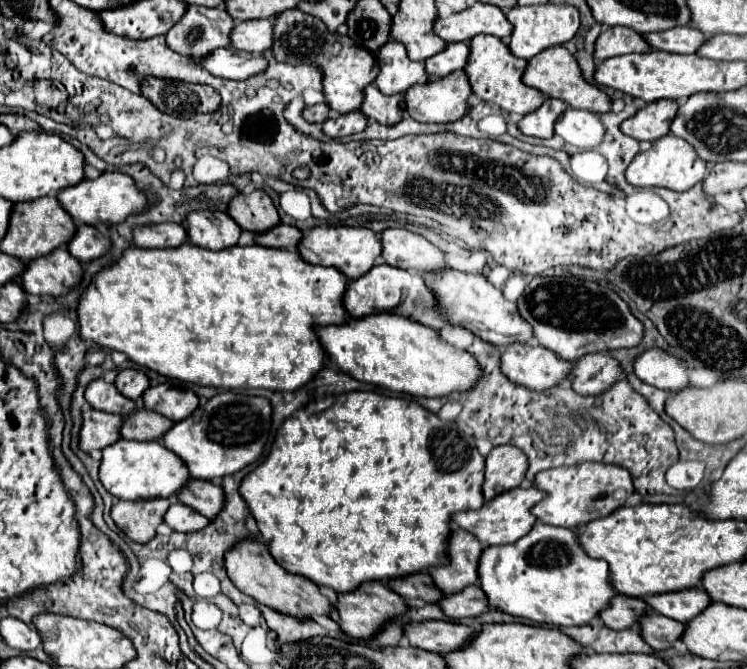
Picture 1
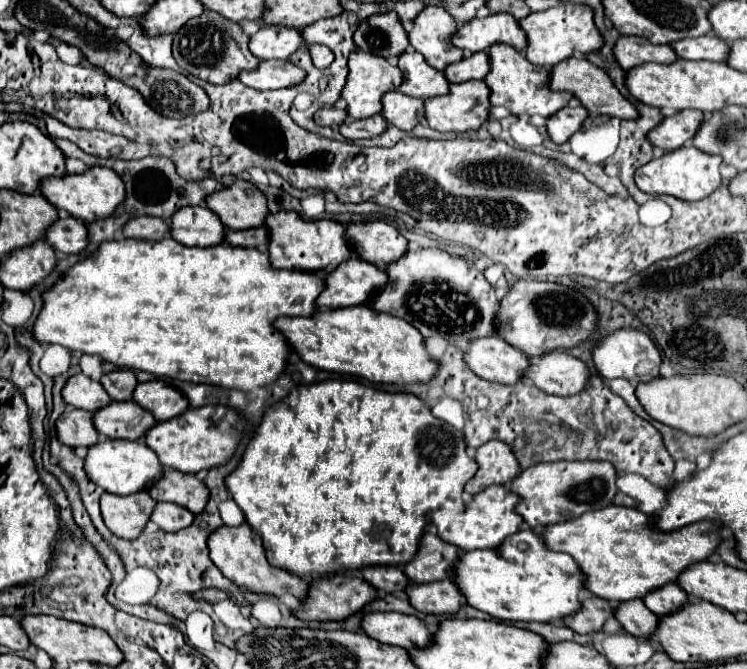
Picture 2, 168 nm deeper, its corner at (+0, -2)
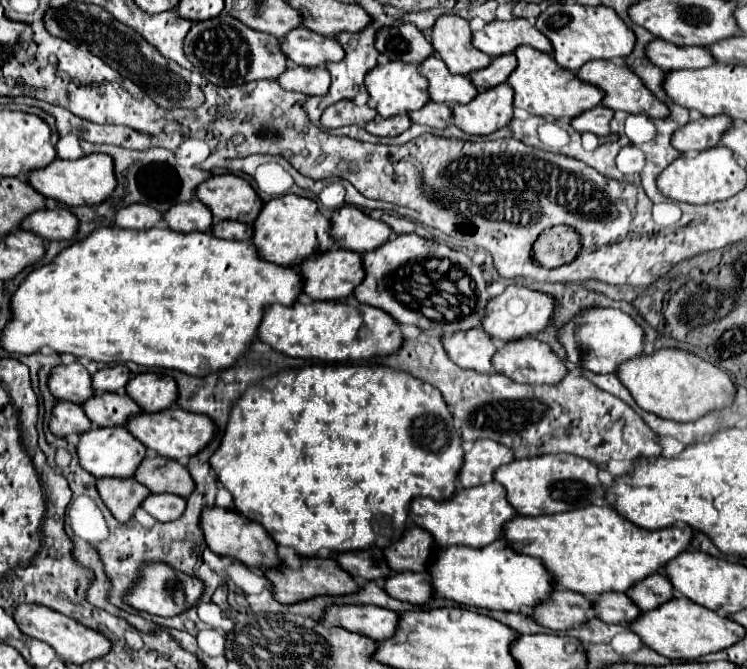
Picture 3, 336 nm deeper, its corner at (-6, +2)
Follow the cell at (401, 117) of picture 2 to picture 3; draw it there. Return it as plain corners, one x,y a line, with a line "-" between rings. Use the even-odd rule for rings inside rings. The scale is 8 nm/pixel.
428,101
422,109
410,111
408,117
410,117
412,123
436,127
436,129
444,129
446,125
452,123
452,109
450,109
450,105
446,105
446,103

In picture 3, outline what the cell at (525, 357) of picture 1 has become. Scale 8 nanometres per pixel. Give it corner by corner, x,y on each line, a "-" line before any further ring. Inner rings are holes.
482,327
442,337
442,343
456,365
478,373
494,373
492,357
498,351
498,345

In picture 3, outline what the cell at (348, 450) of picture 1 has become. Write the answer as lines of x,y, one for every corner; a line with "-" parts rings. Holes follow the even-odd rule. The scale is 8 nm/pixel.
316,365
292,371
280,371
274,377
268,377
260,383
254,383
246,389
246,393
234,403
228,419
226,433
222,437
222,445
212,455
212,469
218,475
218,481
234,495
236,509
264,525
268,535
278,543
292,547
298,557
306,559
316,555
320,549
328,549
330,553
344,553
344,551
360,551
360,549
386,549
398,539
402,539
408,523
410,503
416,497
432,497
434,501
448,501
458,489
458,473
464,463
464,449
462,449
462,435
454,427
452,413
448,411
440,391
416,377
402,375
402,371
392,371
378,365

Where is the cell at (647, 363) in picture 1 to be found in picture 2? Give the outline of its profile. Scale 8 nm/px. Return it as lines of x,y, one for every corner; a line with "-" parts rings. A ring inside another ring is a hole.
622,327
622,329
616,329
600,339
596,349
592,351
592,361
594,361
596,371
604,379
622,377
628,381
650,381
658,375
658,367
660,367
662,359
660,359
658,347
644,331

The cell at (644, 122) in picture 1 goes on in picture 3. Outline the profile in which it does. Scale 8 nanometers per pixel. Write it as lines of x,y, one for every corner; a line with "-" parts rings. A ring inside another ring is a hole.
714,115
714,117
700,117
692,119
680,129
674,131
672,135
672,147
688,153
688,151
704,151
712,145
720,143
720,135
730,127
730,119
724,115

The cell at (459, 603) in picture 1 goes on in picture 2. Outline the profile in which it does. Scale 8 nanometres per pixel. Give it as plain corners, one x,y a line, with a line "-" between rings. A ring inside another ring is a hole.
450,579
426,585
410,583
410,591
406,591
406,595
414,609
432,615
450,615
464,603
464,597

